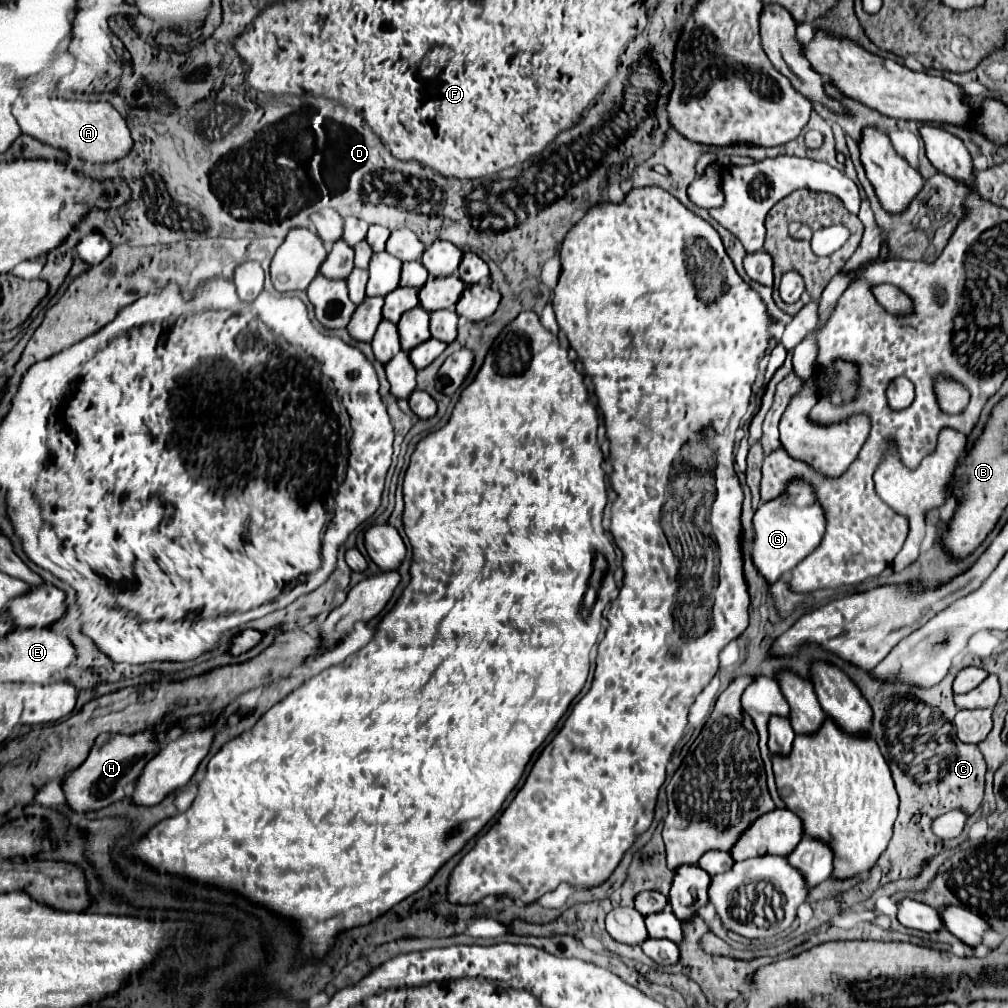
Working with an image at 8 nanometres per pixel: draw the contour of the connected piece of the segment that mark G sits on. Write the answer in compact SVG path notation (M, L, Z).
M796 481L788 485L782 497L760 505L752 519L752 525L754 525L754 539L750 551L752 563L764 581L776 583L784 573L794 569L798 561L802 561L808 553L812 553L818 547L824 535L826 519L822 507L816 503L810 485L804 481Z

